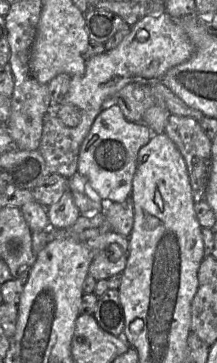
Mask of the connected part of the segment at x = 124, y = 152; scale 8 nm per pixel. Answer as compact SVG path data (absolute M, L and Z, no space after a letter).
M115 99L105 103L107 107L98 114L81 144L77 172L105 204L122 203L131 196L138 152L151 140L153 134L143 122L127 121Z

